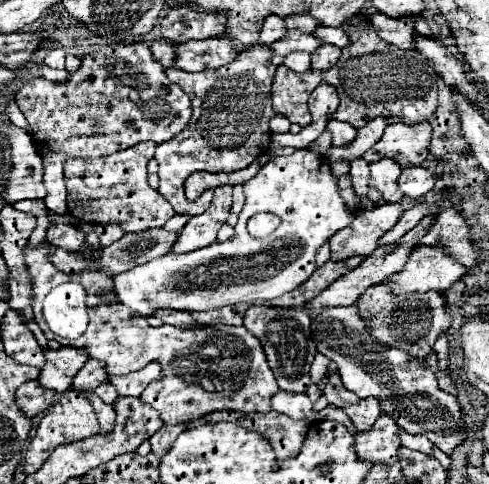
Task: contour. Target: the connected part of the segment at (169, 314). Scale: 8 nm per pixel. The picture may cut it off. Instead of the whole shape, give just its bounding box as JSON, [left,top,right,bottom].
[155,310,197,328]

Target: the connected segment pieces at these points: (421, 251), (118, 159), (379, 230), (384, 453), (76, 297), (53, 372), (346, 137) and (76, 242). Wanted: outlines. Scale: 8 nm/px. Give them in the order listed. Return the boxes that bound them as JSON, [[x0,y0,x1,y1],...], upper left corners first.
[[389,246,467,294],[65,142,173,232],[331,204,403,260],[355,414,401,464],[43,282,87,340],[39,346,89,392],[327,120,357,146],[47,224,85,250]]

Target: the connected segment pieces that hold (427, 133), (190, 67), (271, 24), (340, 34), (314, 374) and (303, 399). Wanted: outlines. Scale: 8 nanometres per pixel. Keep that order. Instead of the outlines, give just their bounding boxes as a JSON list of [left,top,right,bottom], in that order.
[[363,122,431,168],[175,36,237,72],[259,16,287,44],[313,26,351,48],[311,354,331,384],[271,390,317,422]]

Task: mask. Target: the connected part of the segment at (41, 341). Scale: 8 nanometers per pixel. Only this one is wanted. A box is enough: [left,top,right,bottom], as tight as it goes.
[23,315,48,349]

